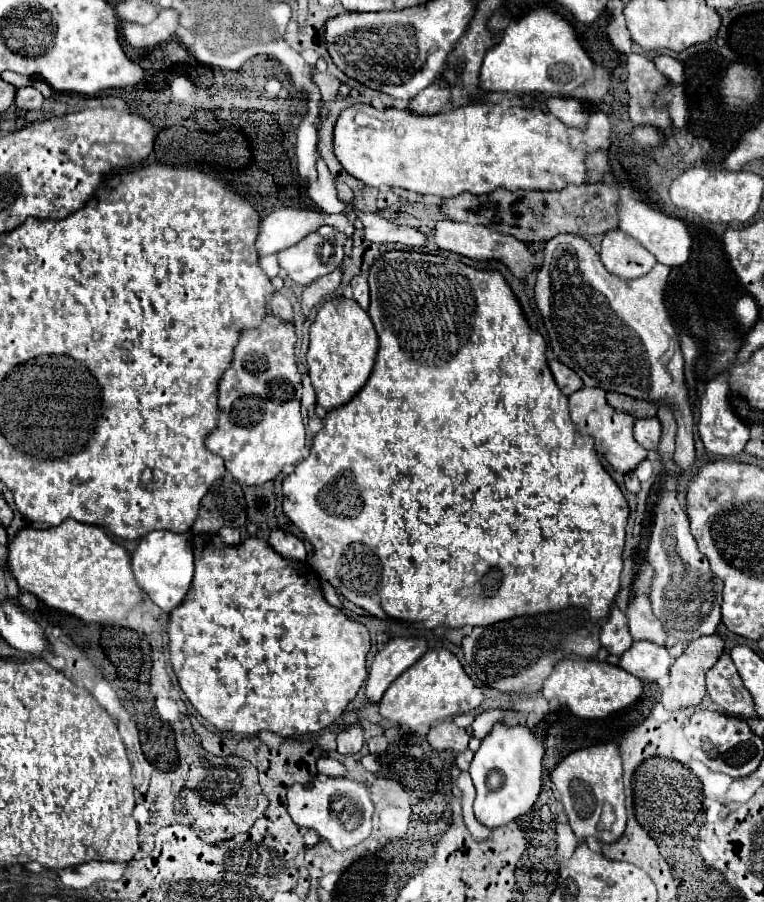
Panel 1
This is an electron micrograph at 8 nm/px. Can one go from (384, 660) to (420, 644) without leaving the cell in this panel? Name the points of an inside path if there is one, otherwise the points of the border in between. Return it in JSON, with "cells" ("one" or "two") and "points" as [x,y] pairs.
{"cells":"one","points":[[382,658],[395,645]]}

